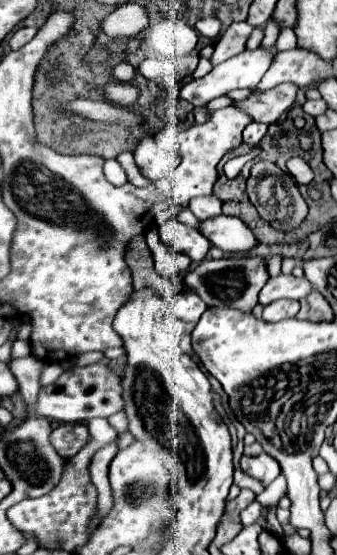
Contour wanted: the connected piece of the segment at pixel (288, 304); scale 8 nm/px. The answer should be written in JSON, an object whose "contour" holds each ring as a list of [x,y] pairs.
{"contour":[[[280,299],[280,301],[272,301],[264,307],[264,321],[282,321],[288,317],[296,317],[300,305],[294,299]]]}

